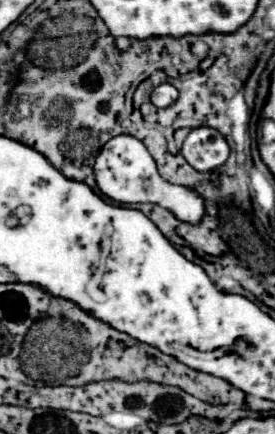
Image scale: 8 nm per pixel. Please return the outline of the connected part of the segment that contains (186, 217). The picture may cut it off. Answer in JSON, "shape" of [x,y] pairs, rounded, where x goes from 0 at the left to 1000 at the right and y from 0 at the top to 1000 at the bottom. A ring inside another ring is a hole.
{"shape":[[[418,313],[404,318],[360,350],[353,369],[345,369],[345,415],[353,429],[375,447],[389,447],[396,456],[447,465],[447,470],[498,470],[498,465],[556,465],[578,470],[607,484],[622,484],[651,507],[665,512],[695,512],[716,516],[738,498],[738,461],[716,442],[687,438],[687,433],[629,433],[629,424],[600,419],[571,387],[564,373],[549,364],[549,355],[535,350],[527,332],[513,323],[491,323],[484,313]]]}

